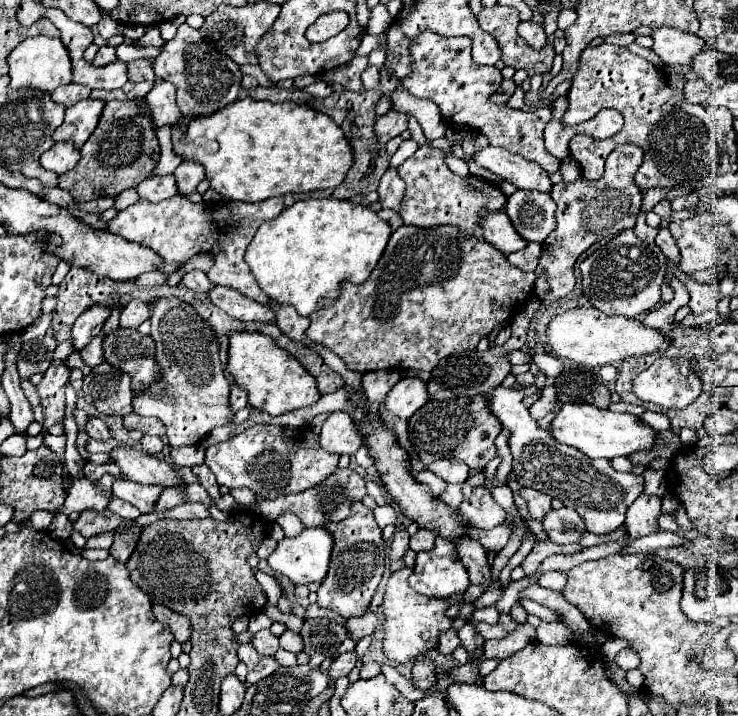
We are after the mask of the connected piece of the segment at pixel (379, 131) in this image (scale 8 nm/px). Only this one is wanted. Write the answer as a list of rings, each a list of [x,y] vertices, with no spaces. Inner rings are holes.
[[[388,111],[384,117],[378,117],[376,119],[376,125],[374,125],[374,133],[378,137],[378,145],[386,147],[386,143],[400,135],[408,125],[408,119],[404,113],[398,113],[398,111]]]

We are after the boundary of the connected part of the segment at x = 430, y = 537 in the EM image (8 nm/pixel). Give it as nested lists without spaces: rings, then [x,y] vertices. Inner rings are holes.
[[[418,529],[418,531],[410,537],[410,549],[416,551],[416,553],[418,553],[418,551],[428,551],[428,549],[432,549],[434,539],[436,539],[436,533],[434,533],[434,531]]]

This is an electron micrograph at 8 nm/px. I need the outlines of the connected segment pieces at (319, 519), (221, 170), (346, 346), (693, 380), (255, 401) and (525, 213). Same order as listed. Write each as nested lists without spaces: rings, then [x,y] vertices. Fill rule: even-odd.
[[[350,467],[346,469],[336,469],[326,481],[322,481],[322,485],[316,485],[314,489],[306,489],[302,493],[290,493],[290,495],[282,495],[276,497],[272,501],[264,499],[258,501],[258,511],[264,517],[270,517],[272,521],[278,519],[278,513],[294,513],[306,527],[324,527],[330,521],[342,521],[350,515],[350,505],[354,501],[362,501],[362,497],[366,495],[366,483],[364,479],[352,471]]]
[[[250,97],[226,105],[226,109],[218,109],[218,113],[210,117],[190,117],[186,123],[176,123],[172,127],[172,147],[180,159],[198,161],[206,171],[210,187],[224,199],[244,203],[258,203],[286,193],[338,187],[352,167],[352,149],[348,139],[328,115],[314,111],[308,105],[250,101]]]
[[[402,225],[390,235],[374,273],[362,285],[342,281],[340,295],[332,299],[332,305],[310,315],[306,337],[336,353],[352,371],[432,371],[440,359],[456,351],[476,349],[478,341],[490,335],[500,321],[516,315],[528,303],[534,281],[534,273],[512,267],[490,243],[476,237],[460,239],[452,225],[430,229]]]
[[[656,359],[642,375],[634,379],[634,393],[640,401],[652,401],[664,409],[682,409],[696,401],[702,381],[690,367],[682,367],[688,359]]]
[[[234,331],[228,341],[228,365],[226,371],[234,377],[236,385],[242,385],[248,393],[248,405],[254,405],[270,415],[280,415],[300,407],[308,407],[318,401],[320,393],[316,389],[316,379],[286,353],[278,349],[274,339],[258,331]]]
[[[518,189],[508,197],[506,213],[514,225],[514,229],[526,241],[542,243],[550,231],[556,227],[554,219],[556,203],[550,193],[540,191],[522,191]]]

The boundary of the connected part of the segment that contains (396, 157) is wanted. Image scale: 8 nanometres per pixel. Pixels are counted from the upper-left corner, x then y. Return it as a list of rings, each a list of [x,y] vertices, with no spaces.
[[[406,139],[402,141],[402,145],[398,147],[398,151],[392,155],[390,159],[390,167],[400,167],[410,155],[414,155],[414,151],[418,149],[418,143],[414,139]]]

